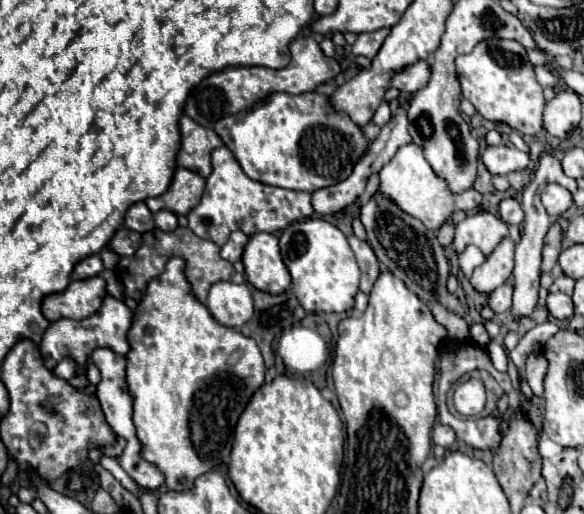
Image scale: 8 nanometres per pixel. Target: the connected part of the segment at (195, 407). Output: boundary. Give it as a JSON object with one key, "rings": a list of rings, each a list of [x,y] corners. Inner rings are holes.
{"rings":[[[171,258],[157,278],[147,284],[143,298],[133,310],[133,324],[127,332],[131,346],[127,354],[127,382],[133,394],[133,422],[143,444],[143,458],[153,462],[163,474],[169,490],[189,490],[197,476],[215,470],[229,456],[235,426],[247,400],[265,382],[265,364],[255,340],[235,328],[221,326],[205,304],[195,300],[191,284],[183,276],[181,258]]]}

